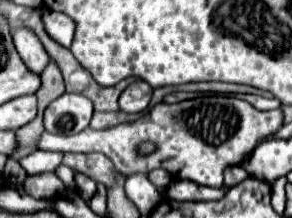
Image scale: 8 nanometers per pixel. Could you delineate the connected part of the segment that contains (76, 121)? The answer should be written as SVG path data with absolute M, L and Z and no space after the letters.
M63 94L45 110L45 130L53 134L77 134L89 126L91 102L81 94Z

